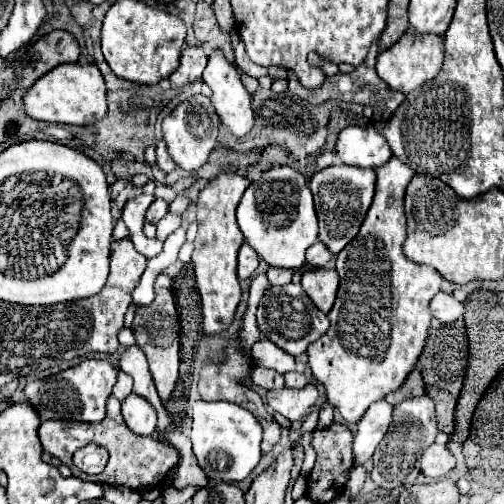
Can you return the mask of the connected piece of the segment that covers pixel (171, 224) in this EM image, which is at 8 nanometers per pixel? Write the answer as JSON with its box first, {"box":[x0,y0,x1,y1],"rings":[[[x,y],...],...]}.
{"box":[157,214,181,242],"rings":[[[167,214],[165,218],[161,218],[161,222],[157,222],[157,238],[163,242],[173,230],[177,230],[181,226],[181,216],[175,214]]]}

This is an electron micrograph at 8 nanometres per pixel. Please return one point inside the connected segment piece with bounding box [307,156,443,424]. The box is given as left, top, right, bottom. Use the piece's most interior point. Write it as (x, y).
(379, 323)

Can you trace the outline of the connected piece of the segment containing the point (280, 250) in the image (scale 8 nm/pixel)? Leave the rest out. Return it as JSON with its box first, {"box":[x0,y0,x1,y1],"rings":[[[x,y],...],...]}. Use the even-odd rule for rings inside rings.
{"box":[237,166,319,270],"rings":[[[277,166],[263,172],[261,180],[251,182],[237,206],[237,222],[245,242],[275,268],[297,270],[305,264],[305,252],[315,244],[319,228],[313,196],[307,178],[291,166]]]}

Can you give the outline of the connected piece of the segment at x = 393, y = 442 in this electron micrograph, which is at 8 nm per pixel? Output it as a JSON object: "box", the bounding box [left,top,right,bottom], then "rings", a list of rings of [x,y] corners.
{"box":[371,394,439,490],"rings":[[[427,394],[421,398],[409,398],[409,400],[403,400],[401,404],[397,404],[393,410],[391,428],[373,454],[373,464],[375,464],[375,468],[371,472],[373,482],[387,490],[413,484],[417,480],[417,476],[421,474],[421,464],[419,464],[421,452],[435,442],[437,432],[439,430],[437,430],[437,422],[435,422],[435,404]]]}

